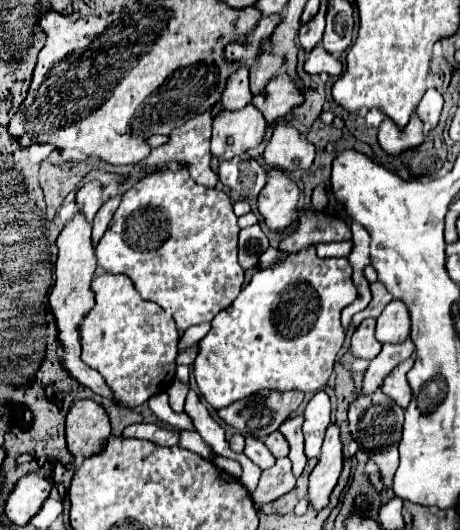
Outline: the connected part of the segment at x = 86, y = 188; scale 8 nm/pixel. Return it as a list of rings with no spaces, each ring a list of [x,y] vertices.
[[[90,180],[86,182],[78,192],[76,192],[76,202],[80,212],[88,218],[94,220],[98,208],[102,206],[102,182],[100,180]]]

